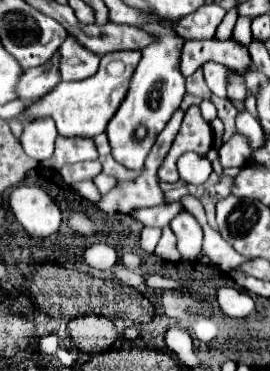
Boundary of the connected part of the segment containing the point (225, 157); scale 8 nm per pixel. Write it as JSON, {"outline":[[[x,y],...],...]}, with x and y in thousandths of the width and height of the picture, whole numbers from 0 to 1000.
{"outline":[[[867,358],[852,380],[815,396],[815,439],[822,450],[889,450],[926,429],[926,412],[926,380],[904,364]]]}

